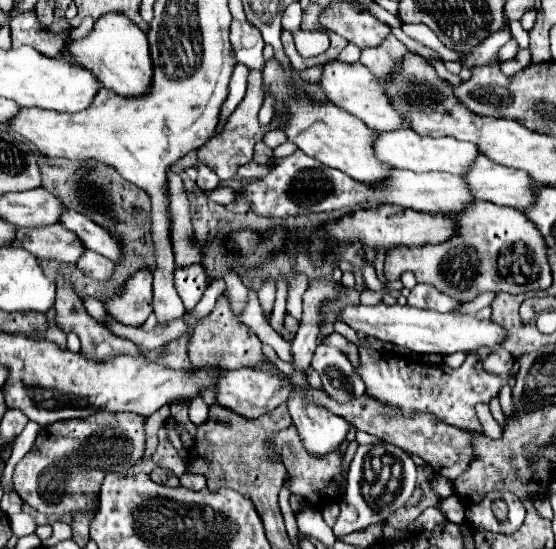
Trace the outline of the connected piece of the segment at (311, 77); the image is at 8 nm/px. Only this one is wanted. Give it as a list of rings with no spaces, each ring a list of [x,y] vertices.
[[[323,64],[313,66],[313,68],[307,68],[307,70],[299,72],[299,76],[301,76],[301,80],[305,80],[309,84],[319,84],[321,82],[321,68],[323,68]]]

